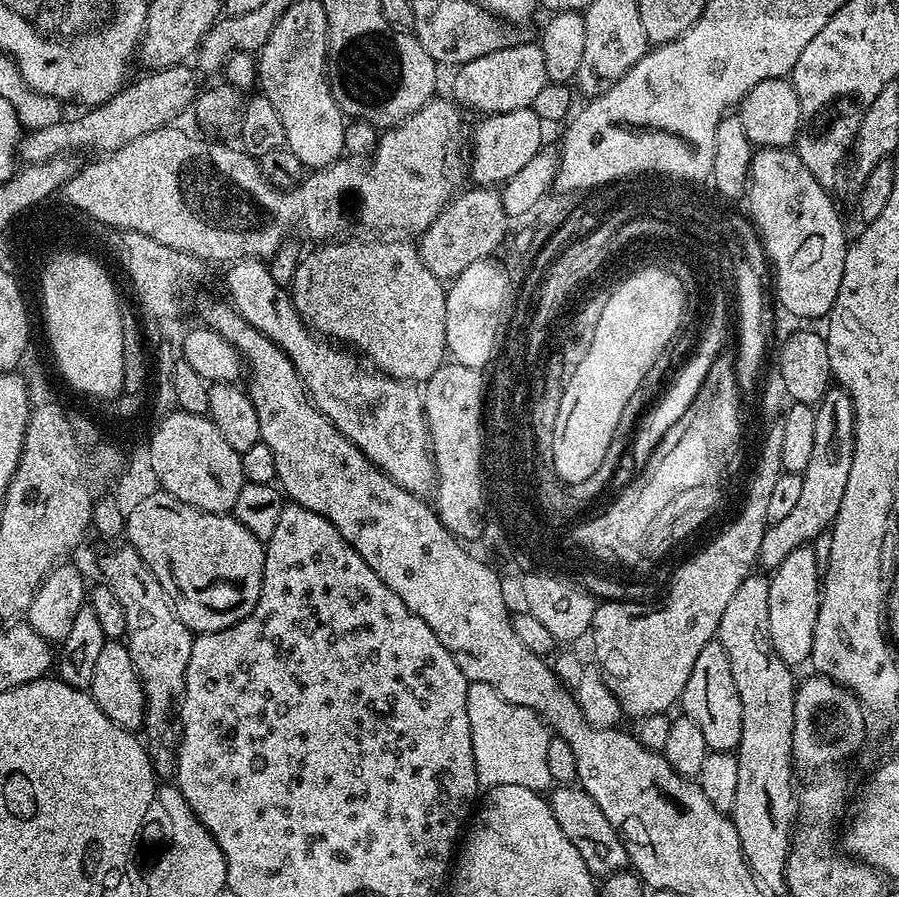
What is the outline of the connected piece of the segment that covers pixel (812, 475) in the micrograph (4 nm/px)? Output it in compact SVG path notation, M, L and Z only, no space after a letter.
M839 386L829 387L828 392L815 405L814 451L810 463L802 474L802 490L794 510L782 518L782 522L769 524L764 531L758 564L761 569L775 570L783 562L790 550L809 545L820 531L827 529L838 514L842 494L846 490L846 478L850 474L850 462L854 462L854 434L856 419L852 409L852 399Z

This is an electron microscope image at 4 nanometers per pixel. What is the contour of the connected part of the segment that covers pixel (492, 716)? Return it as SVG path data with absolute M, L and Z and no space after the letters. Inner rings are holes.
M469 683L466 715L470 717L470 742L474 746L477 785L485 789L526 786L539 793L553 787L550 765L546 762L550 729L537 712L506 702L506 698L502 698L490 686Z

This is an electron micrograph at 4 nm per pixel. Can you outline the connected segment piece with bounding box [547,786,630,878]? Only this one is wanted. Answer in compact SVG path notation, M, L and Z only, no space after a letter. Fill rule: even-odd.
M579 786L553 787L547 797L547 802L552 807L558 826L562 826L562 834L566 834L570 842L574 842L574 850L582 854L593 877L612 876L615 872L625 871L629 867L630 861L628 852L624 849L623 840L614 830L614 826L606 822L606 814L598 810L598 802L594 802L594 798L590 798L590 794L586 794L583 788Z

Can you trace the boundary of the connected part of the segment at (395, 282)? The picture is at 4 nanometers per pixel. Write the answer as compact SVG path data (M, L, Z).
M404 238L392 239L396 240L389 244L324 242L313 247L316 248L313 252L305 251L299 257L290 285L292 305L313 332L355 350L373 369L396 380L423 382L434 375L446 360L448 294L442 281L422 262L419 247L415 243L407 244Z

